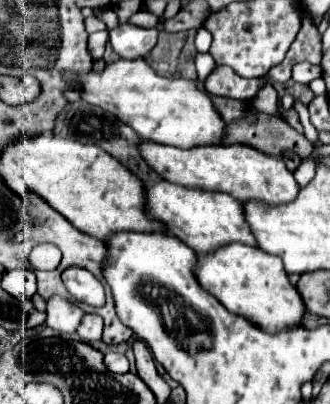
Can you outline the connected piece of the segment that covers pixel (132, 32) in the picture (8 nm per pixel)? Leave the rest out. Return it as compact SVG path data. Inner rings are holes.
M130 23L110 29L110 45L122 59L146 57L158 39L158 29L144 29Z

